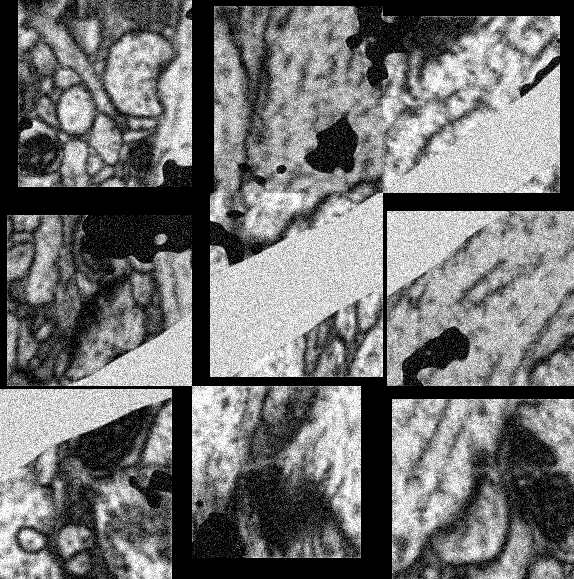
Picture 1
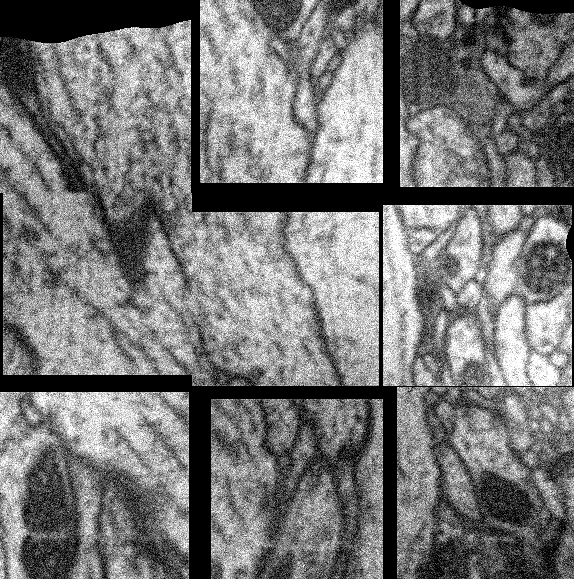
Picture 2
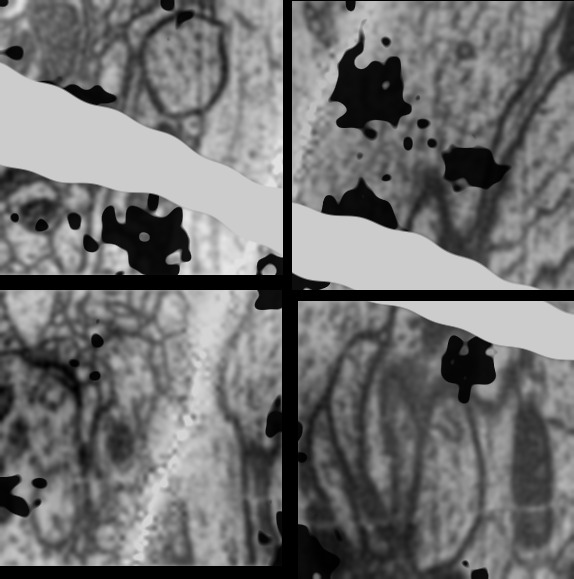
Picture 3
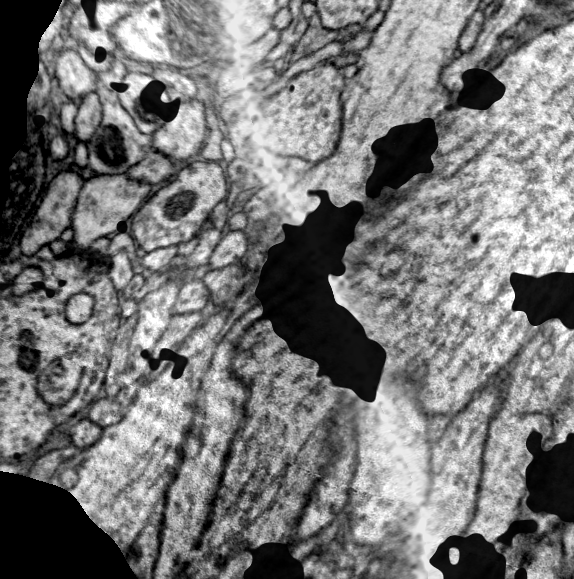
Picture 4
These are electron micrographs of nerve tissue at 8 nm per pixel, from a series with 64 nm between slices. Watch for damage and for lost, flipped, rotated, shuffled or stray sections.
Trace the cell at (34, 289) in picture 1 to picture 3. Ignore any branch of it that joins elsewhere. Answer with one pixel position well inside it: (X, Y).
(68, 236)

